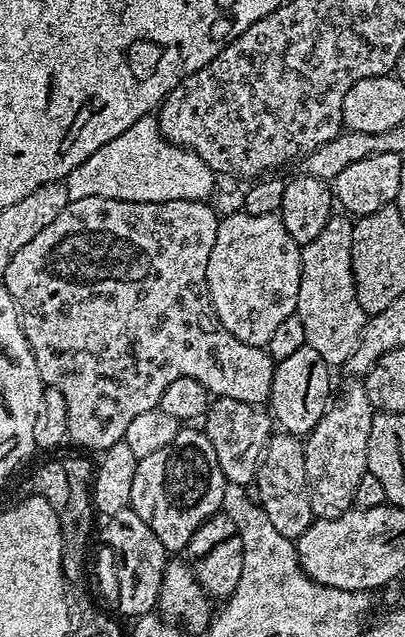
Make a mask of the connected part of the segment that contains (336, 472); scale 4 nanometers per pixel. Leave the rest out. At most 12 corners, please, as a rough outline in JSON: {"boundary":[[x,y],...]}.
{"boundary":[[364,384],[303,441],[318,518],[353,505],[375,411]]}

